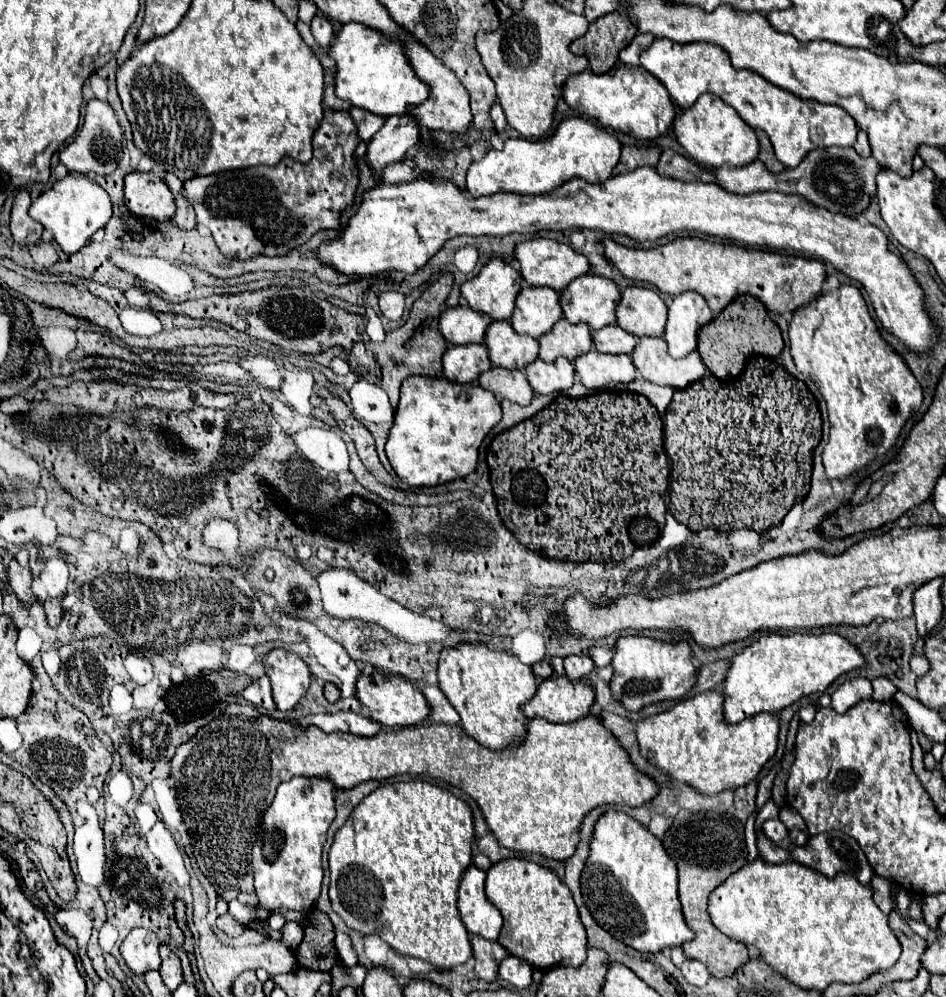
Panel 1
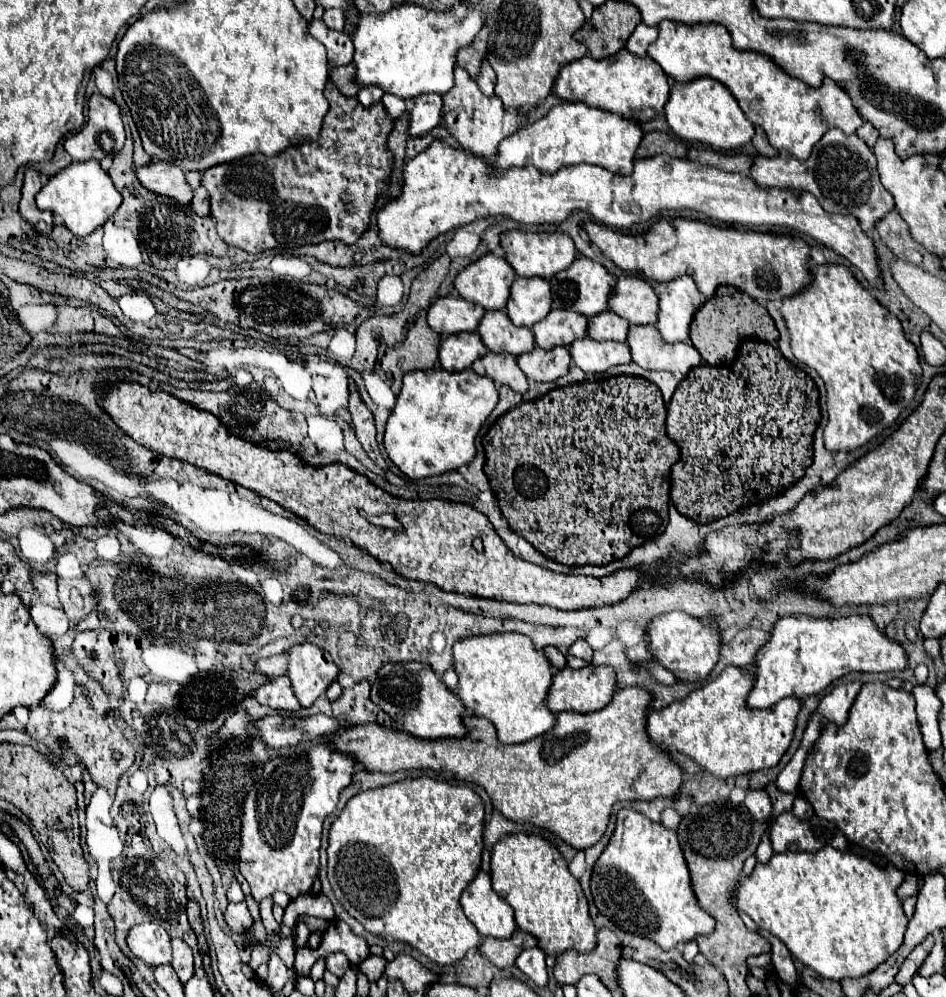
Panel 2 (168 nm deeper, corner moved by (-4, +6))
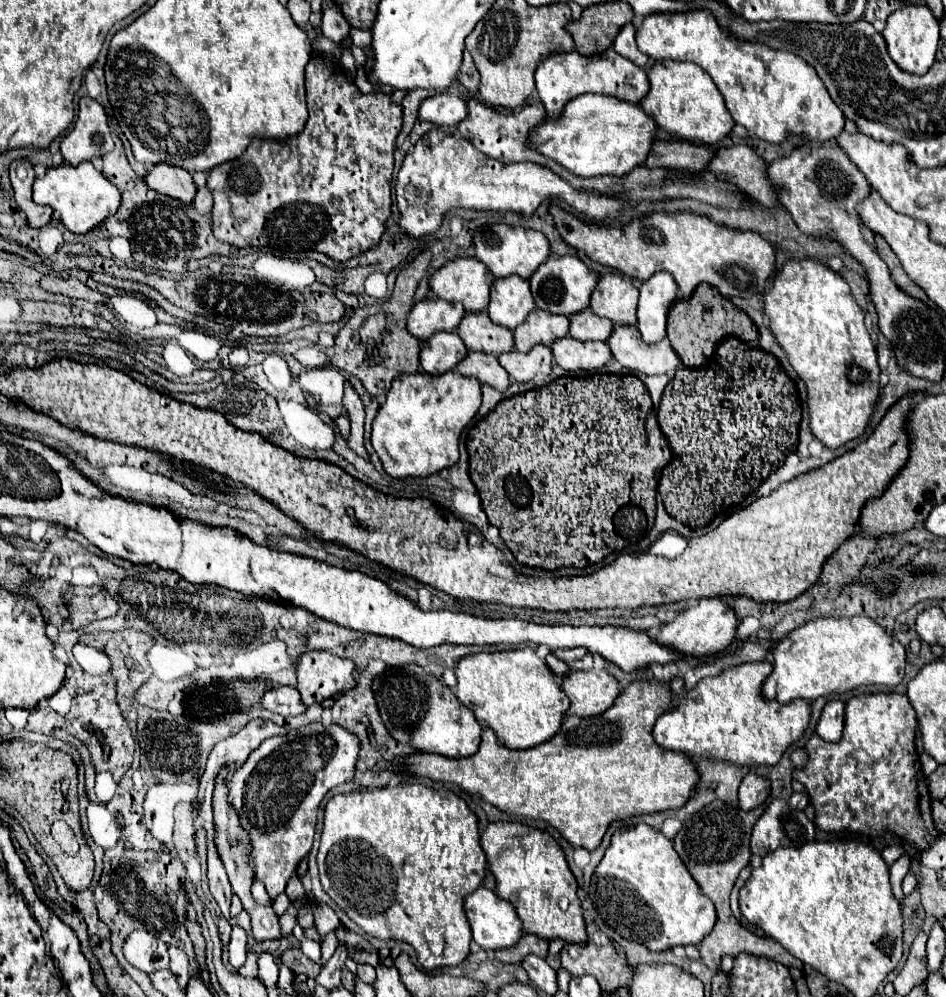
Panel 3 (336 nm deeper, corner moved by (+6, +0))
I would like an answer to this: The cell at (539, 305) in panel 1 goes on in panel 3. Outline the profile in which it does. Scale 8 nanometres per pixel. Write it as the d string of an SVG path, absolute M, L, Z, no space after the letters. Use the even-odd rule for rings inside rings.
M507 276L495 280L489 302L489 318L495 324L515 330L519 324L527 320L527 316L533 310L535 310L535 302L527 280L519 276Z

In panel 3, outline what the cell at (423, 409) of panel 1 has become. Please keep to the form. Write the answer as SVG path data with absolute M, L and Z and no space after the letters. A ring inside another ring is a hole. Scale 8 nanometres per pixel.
M427 372L397 376L391 384L385 404L373 420L371 442L383 468L393 478L431 476L459 462L459 436L481 406L481 384L475 378L445 372L431 376Z

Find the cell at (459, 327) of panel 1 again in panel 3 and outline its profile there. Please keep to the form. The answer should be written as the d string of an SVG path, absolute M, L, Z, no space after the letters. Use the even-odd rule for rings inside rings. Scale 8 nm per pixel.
M441 298L421 300L411 308L407 330L417 340L429 340L437 332L453 332L463 320L465 310L459 302L447 302Z

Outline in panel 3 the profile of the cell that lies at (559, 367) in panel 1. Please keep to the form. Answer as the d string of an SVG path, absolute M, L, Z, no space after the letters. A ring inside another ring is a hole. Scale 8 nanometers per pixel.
M537 344L527 354L521 354L521 352L499 354L499 362L509 372L511 380L531 382L535 378L545 378L551 374L553 354L549 346Z

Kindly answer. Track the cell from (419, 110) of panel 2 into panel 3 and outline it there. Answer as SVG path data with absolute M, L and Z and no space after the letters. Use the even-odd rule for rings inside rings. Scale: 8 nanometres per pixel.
M449 92L433 94L425 98L419 106L419 120L431 122L435 126L455 126L463 116L467 116L467 108L463 104L463 96L455 96Z

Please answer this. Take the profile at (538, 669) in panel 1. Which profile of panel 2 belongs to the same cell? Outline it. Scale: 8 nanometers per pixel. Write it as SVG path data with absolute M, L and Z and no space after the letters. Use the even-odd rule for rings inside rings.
M547 646L543 652L545 652L545 656L549 658L549 662L551 662L555 668L565 668L565 666L567 666L567 660L565 660L565 656L563 656L563 652L561 652L559 648Z

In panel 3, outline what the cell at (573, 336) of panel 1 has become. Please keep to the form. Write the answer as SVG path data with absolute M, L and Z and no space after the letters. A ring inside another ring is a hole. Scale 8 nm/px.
M543 310L531 312L531 316L513 330L515 348L519 352L527 352L535 344L549 346L567 334L569 334L569 318L555 316L555 314L549 314Z

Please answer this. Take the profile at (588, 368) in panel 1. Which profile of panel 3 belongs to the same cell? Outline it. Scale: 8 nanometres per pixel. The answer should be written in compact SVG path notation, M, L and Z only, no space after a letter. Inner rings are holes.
M571 336L555 340L551 344L555 362L571 372L601 372L605 364L613 358L609 346L605 342L579 342Z

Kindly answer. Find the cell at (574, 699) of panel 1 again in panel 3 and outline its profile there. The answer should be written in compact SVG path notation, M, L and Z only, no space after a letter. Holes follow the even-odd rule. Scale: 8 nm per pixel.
M581 670L581 672L569 672L563 676L561 682L561 690L567 694L571 706L567 708L565 716L579 716L579 718L587 718L587 716L595 716L595 714L603 714L619 696L619 682L605 670Z

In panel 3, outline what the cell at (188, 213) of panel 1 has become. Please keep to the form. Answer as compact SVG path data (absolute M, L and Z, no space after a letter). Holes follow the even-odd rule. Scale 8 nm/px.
M207 188L197 190L197 196L195 196L195 200L193 200L193 206L195 206L195 210L197 210L201 216L207 216L207 214L211 212L211 204L213 204L211 192L209 192Z

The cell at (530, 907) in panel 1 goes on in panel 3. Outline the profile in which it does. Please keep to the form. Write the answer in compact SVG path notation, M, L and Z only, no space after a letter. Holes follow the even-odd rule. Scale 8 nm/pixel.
M491 822L481 834L481 846L487 856L487 866L495 876L495 894L515 906L517 916L527 934L535 934L547 942L561 938L571 944L583 944L587 940L581 902L575 894L577 892L575 876L567 866L561 846L549 834L525 826L521 822Z

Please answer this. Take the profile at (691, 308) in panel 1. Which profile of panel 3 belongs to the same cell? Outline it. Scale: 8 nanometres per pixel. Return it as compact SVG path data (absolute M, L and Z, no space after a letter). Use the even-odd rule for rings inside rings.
M657 272L639 290L637 328L647 344L655 344L667 336L667 314L679 298L679 288L669 272Z

